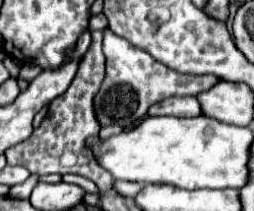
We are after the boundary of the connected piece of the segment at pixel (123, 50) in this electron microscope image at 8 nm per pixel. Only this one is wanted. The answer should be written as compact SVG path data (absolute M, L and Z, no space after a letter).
M106 29L104 35L104 57L106 57L106 73L104 81L100 85L100 91L94 97L94 113L100 123L100 127L106 125L120 125L124 129L132 127L140 119L148 115L148 109L154 103L160 103L168 97L198 97L202 91L212 89L222 79L216 75L188 75L178 73L164 63L156 61L148 51L128 43L122 37L116 37L110 29Z

